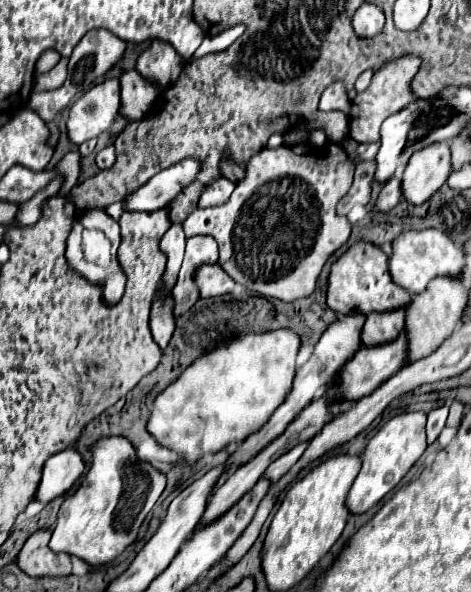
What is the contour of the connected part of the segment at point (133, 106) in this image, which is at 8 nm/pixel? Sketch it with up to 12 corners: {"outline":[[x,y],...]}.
{"outline":[[139,71],[121,75],[127,123],[141,121],[161,89]]}

